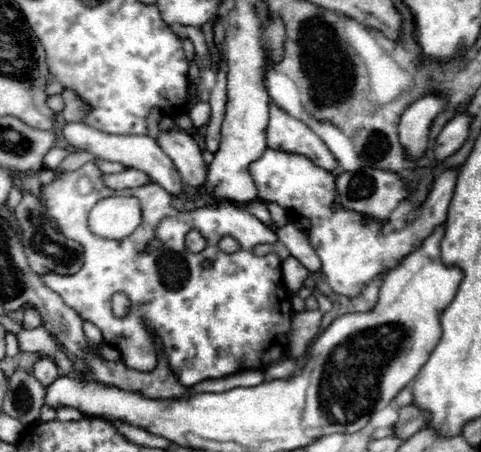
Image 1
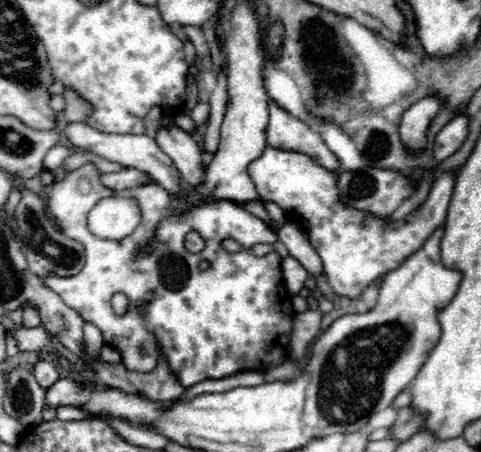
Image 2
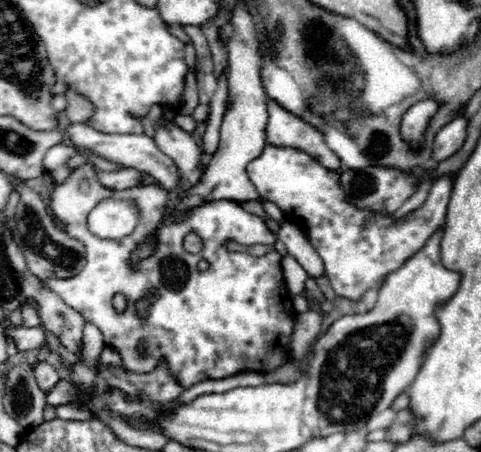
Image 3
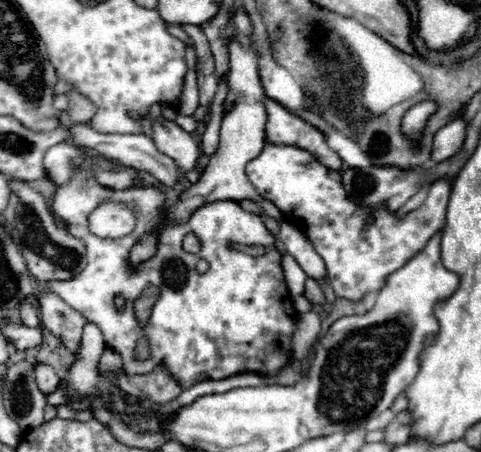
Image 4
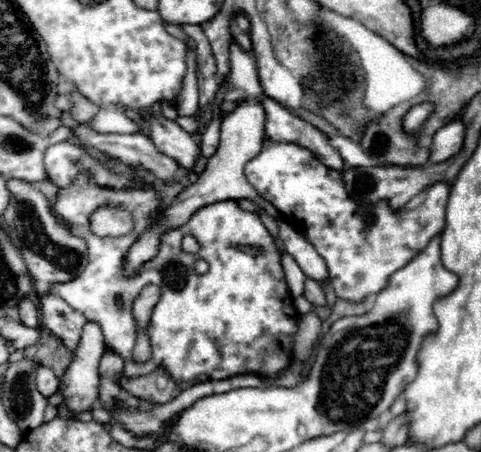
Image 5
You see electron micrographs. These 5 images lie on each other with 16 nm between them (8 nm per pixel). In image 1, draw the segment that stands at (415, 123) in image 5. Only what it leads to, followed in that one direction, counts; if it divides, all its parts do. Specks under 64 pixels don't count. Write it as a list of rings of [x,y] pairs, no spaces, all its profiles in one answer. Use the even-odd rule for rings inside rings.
[[[424,96],[410,104],[400,118],[400,142],[408,156],[420,158],[428,148],[428,128],[432,120],[448,106],[448,98],[444,96]]]

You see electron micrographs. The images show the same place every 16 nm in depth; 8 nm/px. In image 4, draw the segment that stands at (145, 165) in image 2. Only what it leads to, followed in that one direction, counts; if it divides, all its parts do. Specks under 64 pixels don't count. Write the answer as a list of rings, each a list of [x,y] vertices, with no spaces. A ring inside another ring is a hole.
[[[76,124],[70,128],[72,132],[72,140],[80,146],[80,148],[88,148],[88,150],[96,150],[102,156],[106,156],[108,160],[120,162],[124,166],[136,168],[136,170],[146,170],[152,176],[156,176],[164,186],[172,186],[176,182],[176,162],[170,156],[164,156],[154,144],[152,138],[146,134],[102,134],[92,130],[88,124]]]

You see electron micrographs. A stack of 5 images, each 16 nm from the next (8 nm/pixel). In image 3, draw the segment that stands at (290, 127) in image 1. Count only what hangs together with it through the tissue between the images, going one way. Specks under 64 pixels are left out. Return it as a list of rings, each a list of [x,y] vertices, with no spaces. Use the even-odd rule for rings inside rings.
[[[268,100],[268,144],[292,146],[314,156],[328,170],[340,170],[340,158],[326,146],[324,136],[306,124],[302,118],[292,116],[288,110],[280,108],[274,100]]]

